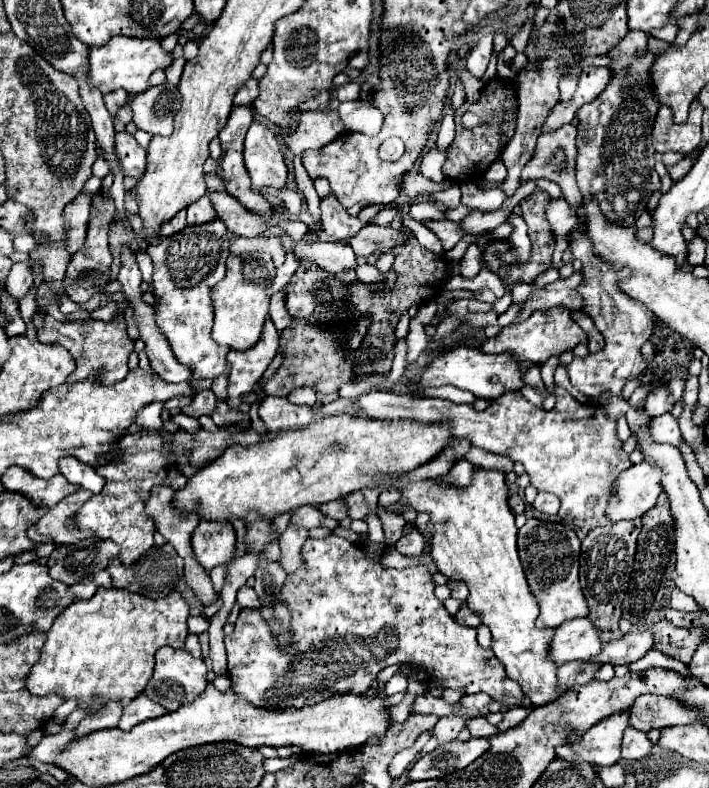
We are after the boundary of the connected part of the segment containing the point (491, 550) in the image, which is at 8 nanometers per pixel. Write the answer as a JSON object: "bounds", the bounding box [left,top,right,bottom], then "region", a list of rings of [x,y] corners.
{"bounds":[391,467,559,707],"region":[[[477,467],[477,475],[473,475],[469,487],[441,487],[437,479],[425,479],[403,487],[399,493],[401,501],[391,507],[391,513],[401,515],[403,505],[409,505],[417,513],[429,513],[435,525],[431,557],[443,575],[463,581],[469,587],[467,607],[481,615],[483,625],[491,629],[491,649],[507,675],[521,685],[535,707],[555,701],[559,697],[557,665],[547,657],[553,629],[535,627],[539,605],[529,591],[519,561],[517,527],[515,515],[507,505],[509,489],[505,485],[505,473]]]}

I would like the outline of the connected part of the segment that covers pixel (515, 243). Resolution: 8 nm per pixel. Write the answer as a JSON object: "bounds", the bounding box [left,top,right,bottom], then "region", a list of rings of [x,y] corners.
{"bounds":[509,215,531,263],"region":[[[511,215],[509,223],[515,227],[513,235],[509,237],[509,243],[517,251],[521,263],[527,263],[529,255],[531,255],[531,243],[529,243],[529,237],[527,237],[527,225],[519,215]]]}

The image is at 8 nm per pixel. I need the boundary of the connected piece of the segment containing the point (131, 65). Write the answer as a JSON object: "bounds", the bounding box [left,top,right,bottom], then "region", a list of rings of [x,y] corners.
{"bounds":[89,37,173,95],"region":[[[113,37],[103,47],[93,47],[89,53],[89,81],[101,89],[103,95],[125,89],[129,93],[139,93],[149,87],[149,77],[157,69],[167,69],[173,63],[173,55],[161,47],[159,39],[133,39],[133,37]]]}

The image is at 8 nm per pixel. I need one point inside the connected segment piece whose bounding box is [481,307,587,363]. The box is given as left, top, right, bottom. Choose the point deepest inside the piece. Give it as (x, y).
(546, 333)

